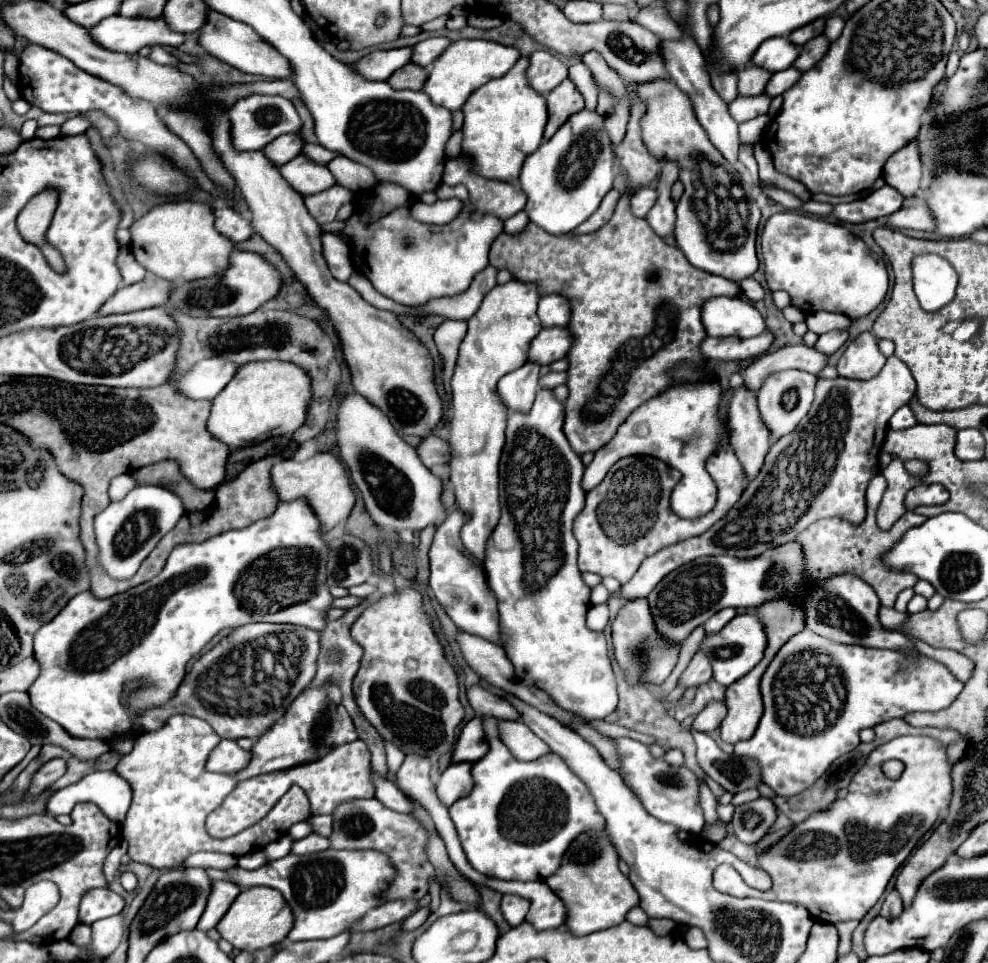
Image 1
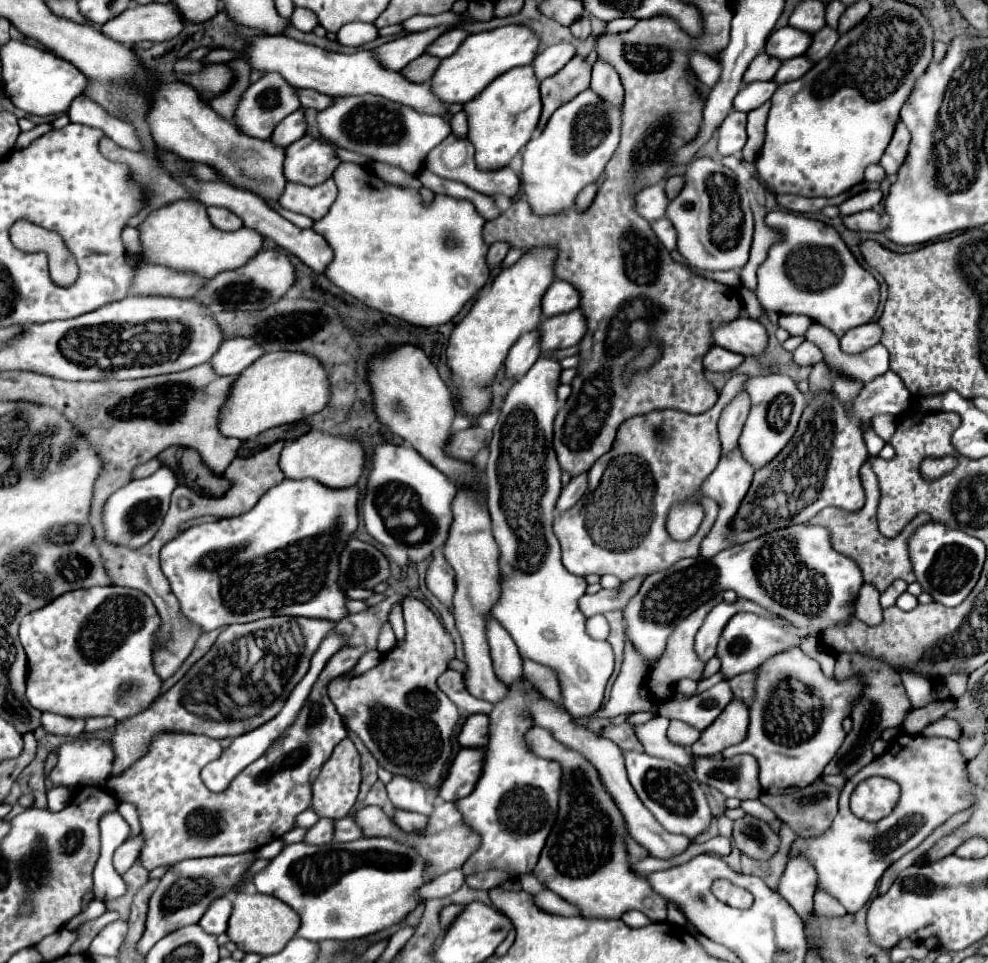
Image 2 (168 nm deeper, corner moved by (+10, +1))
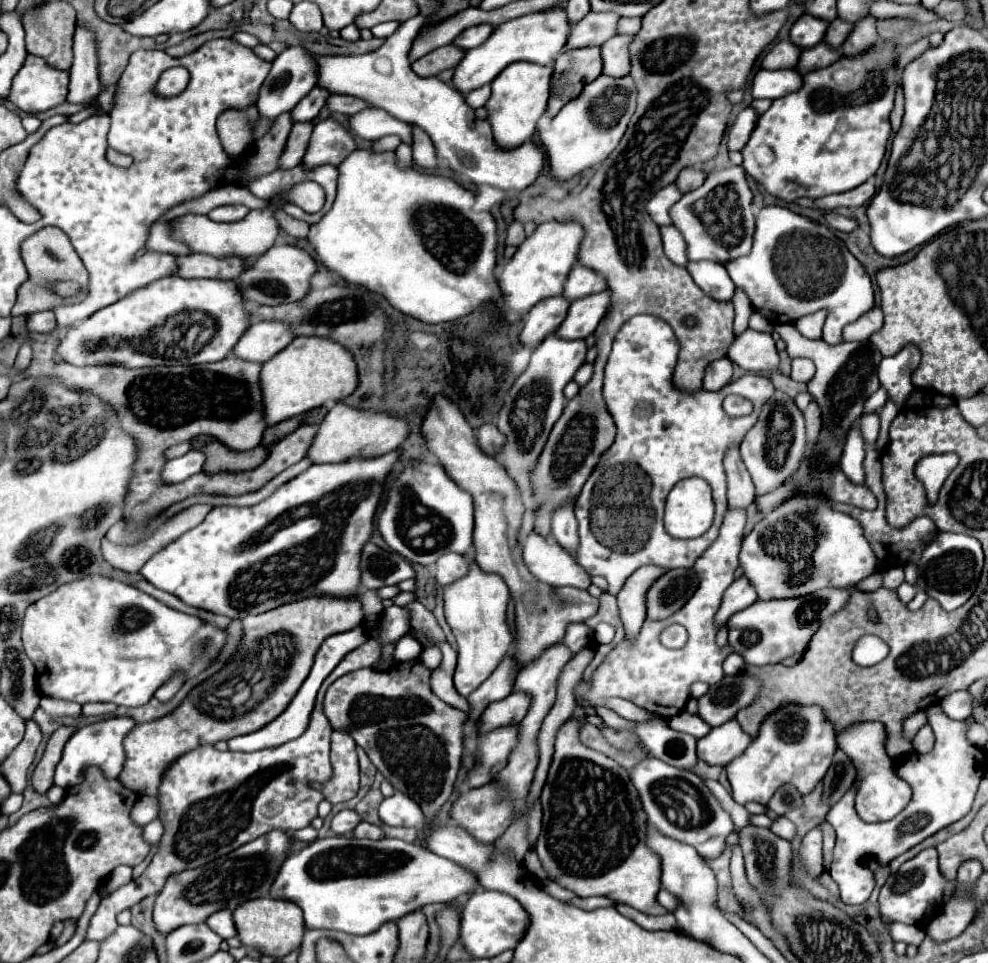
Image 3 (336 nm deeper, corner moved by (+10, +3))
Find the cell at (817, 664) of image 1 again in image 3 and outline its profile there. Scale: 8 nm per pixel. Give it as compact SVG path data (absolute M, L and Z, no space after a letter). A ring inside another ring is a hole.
M787 703L769 713L759 727L759 735L751 741L745 753L727 763L725 769L733 787L733 799L741 805L747 801L765 805L771 795L785 783L797 787L799 793L807 795L825 777L835 751L837 737L833 723L825 717L823 709L817 705Z

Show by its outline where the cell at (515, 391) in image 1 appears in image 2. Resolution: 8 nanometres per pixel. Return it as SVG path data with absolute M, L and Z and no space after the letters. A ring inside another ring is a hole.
M539 329L521 335L515 345L509 349L507 361L505 361L505 369L507 369L507 377L511 379L519 379L521 375L525 375L531 365L539 359L541 355L541 347L539 347Z

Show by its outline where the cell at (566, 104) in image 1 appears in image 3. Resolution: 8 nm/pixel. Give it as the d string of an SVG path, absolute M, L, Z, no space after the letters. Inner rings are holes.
M583 47L563 51L555 59L555 71L551 77L551 97L547 103L547 115L553 117L559 109L575 99L581 89L601 75L601 51L599 47Z

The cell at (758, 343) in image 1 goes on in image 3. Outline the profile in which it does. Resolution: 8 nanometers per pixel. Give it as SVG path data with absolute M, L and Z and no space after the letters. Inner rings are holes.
M721 357L719 361L713 361L705 369L703 377L703 389L705 391L719 391L723 385L731 381L733 375L733 363L729 357Z

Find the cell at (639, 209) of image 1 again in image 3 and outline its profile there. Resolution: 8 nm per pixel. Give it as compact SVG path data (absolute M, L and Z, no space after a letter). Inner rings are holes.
M667 185L665 189L657 191L649 203L647 203L647 213L657 225L671 225L669 219L669 207L681 199L681 193L675 185Z

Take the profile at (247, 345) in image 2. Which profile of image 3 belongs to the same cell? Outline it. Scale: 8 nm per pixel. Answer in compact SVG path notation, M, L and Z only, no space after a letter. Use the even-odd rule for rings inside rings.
M257 321L247 327L231 353L243 361L265 363L291 341L293 337L287 333L287 327L283 323Z

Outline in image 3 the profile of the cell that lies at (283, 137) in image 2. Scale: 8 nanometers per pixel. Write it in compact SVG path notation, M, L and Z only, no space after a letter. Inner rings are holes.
M313 87L307 97L303 97L295 109L291 109L291 119L293 123L303 123L303 121L311 121L319 115L319 111L323 109L323 101L325 97L329 97L327 91L319 89L319 87Z

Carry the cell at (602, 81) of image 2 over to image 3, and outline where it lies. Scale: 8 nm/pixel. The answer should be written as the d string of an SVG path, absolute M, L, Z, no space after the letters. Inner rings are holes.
M615 35L601 45L603 75L625 77L629 73L629 61L627 61L629 43L631 43L631 35Z

